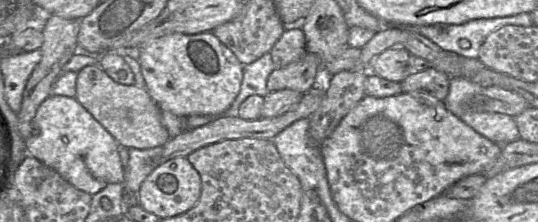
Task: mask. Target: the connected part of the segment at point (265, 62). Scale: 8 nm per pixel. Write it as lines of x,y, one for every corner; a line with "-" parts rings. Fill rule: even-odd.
270,52
264,54
256,61
244,65
240,91
229,109
220,116
237,116
241,103
251,95
266,96
269,93
267,80
274,69
275,65

